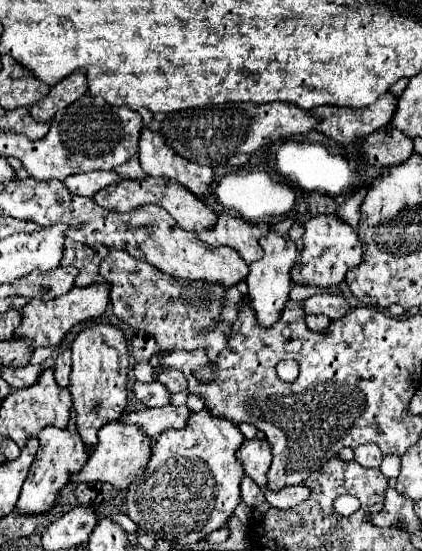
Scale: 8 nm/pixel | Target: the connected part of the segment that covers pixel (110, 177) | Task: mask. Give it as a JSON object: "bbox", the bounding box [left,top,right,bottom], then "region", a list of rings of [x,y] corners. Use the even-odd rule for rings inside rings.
{"bbox":[65,171,121,197],"region":[[[89,171],[89,173],[77,173],[65,179],[65,185],[69,193],[93,197],[99,189],[117,183],[121,177],[115,171]]]}

